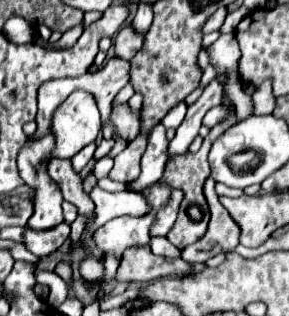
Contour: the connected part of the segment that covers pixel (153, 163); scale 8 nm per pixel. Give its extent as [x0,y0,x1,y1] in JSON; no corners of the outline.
[129,126,169,192]

